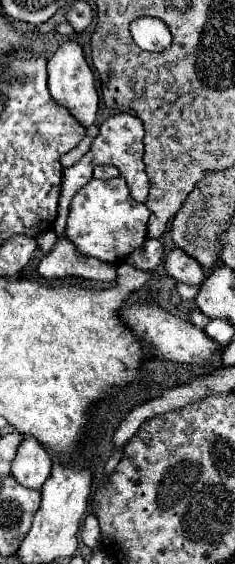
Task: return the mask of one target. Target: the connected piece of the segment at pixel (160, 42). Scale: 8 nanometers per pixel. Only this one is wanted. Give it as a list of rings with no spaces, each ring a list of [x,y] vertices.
[[[140,18],[132,24],[132,36],[134,42],[142,48],[142,50],[164,50],[166,46],[170,46],[170,30],[166,24],[158,22],[156,18]]]

